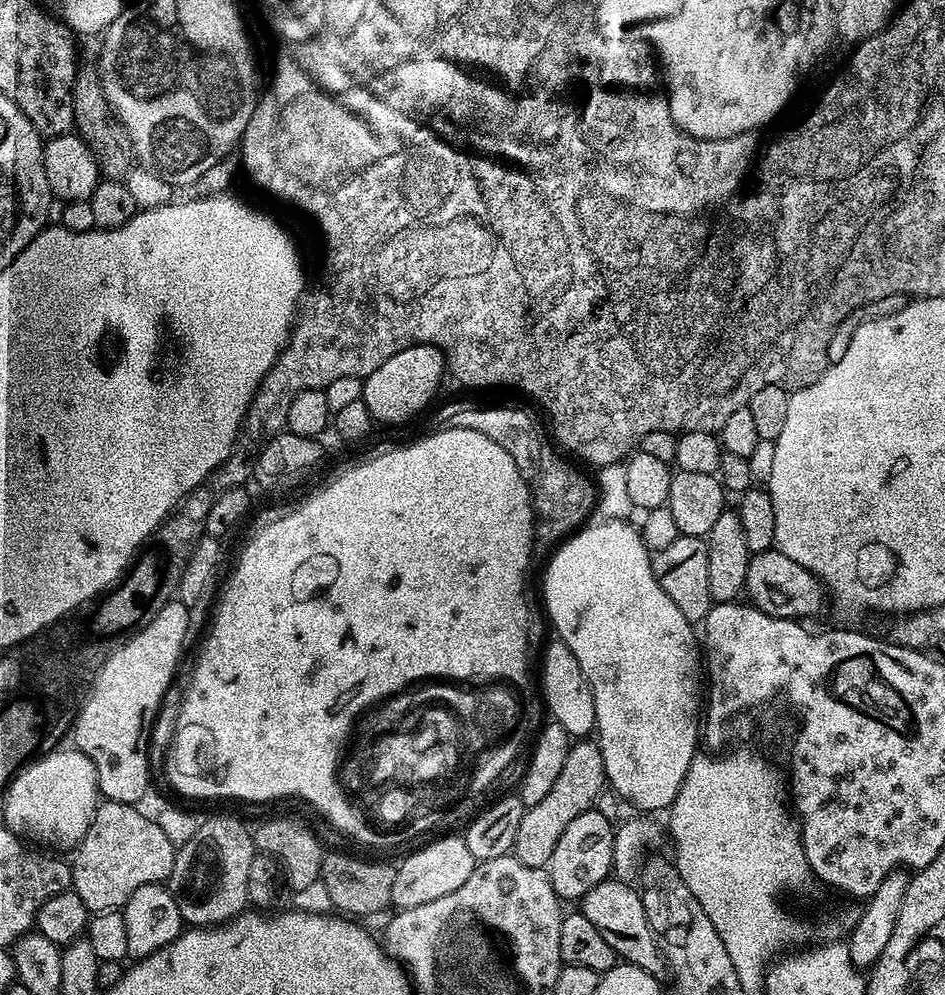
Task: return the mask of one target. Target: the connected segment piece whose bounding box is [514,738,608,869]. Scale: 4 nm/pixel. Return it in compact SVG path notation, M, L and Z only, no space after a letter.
M588 738L573 743L568 750L566 766L562 766L562 774L558 776L558 782L554 782L550 794L542 802L531 805L525 811L522 826L518 826L518 838L514 849L516 857L531 868L547 869L550 858L566 829L583 812L593 811L595 804L592 803L599 798L600 791L606 788L607 778L599 743Z

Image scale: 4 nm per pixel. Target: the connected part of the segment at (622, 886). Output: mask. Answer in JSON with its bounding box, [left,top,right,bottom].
[579,882,666,977]

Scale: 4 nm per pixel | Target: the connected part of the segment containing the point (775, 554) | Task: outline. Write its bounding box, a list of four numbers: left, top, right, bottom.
[746,550,826,620]

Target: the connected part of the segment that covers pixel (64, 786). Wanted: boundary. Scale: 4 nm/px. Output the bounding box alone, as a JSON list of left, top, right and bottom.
[2,751,100,848]

